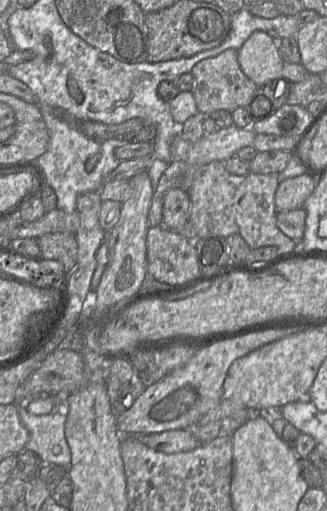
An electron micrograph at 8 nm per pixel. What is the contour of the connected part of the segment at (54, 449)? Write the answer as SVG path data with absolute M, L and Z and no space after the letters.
M18 404L19 417L29 432L25 449L37 453L41 462L69 467L72 454L65 435L65 405L59 405L52 413L32 415L24 404Z

